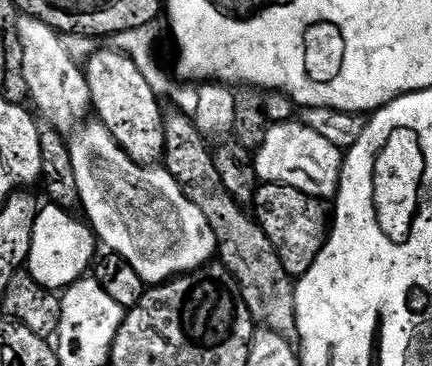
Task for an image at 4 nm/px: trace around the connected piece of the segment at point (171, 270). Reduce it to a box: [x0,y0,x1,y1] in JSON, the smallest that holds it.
[67,120,219,284]

